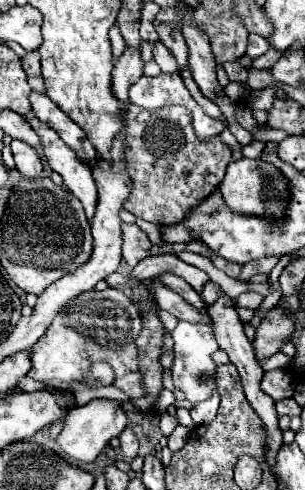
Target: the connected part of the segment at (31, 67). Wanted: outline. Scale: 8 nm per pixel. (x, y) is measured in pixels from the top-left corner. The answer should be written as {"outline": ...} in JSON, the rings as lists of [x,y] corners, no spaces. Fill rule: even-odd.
{"outline":[[[27,52],[21,58],[21,66],[27,76],[39,76],[39,52]]]}

